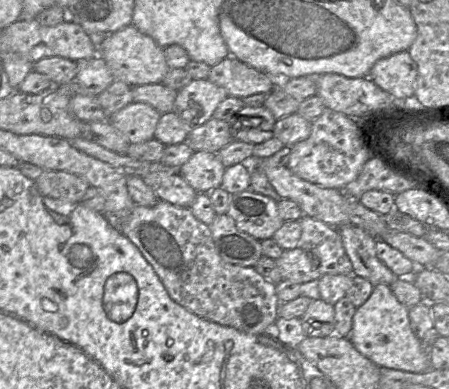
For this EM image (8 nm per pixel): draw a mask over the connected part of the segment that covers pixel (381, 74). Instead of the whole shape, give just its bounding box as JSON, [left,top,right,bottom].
[368,51,418,98]

